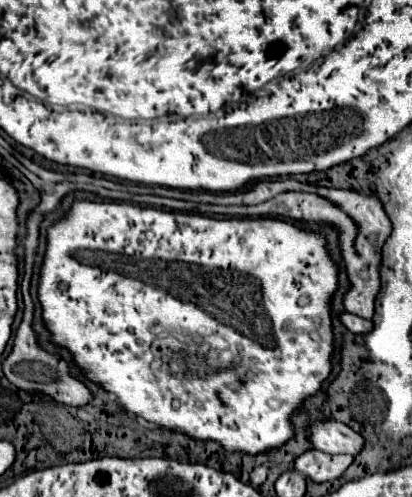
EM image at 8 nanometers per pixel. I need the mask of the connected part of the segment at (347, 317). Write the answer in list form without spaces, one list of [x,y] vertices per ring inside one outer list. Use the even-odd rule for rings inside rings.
[[[342,313],[340,319],[342,319],[342,323],[346,325],[346,329],[352,331],[352,333],[368,333],[370,329],[374,329],[374,323],[372,323],[372,321],[366,321],[366,319],[358,317],[358,315]]]

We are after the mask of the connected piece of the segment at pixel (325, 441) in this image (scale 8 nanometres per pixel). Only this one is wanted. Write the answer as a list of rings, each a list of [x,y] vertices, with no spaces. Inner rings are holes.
[[[318,421],[310,429],[310,441],[314,449],[338,455],[338,453],[348,453],[356,455],[362,451],[362,435],[358,435],[354,429],[350,429],[344,423],[338,421]]]

